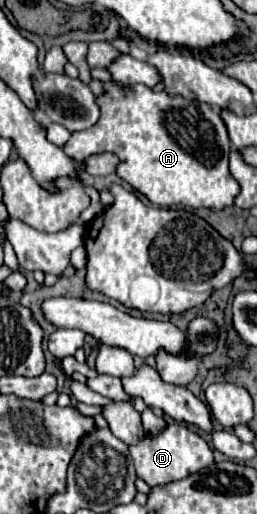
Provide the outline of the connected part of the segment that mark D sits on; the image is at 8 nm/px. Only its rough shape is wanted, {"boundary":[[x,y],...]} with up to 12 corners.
{"boundary":[[182,423],[130,447],[152,487],[214,463],[212,449]]}

